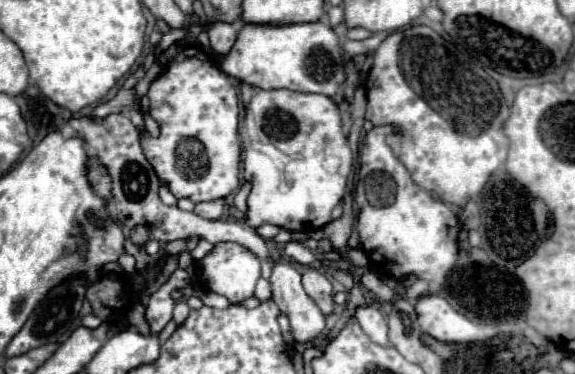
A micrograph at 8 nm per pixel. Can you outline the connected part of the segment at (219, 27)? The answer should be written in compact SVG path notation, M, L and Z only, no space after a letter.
M210 22L206 26L214 54L224 54L228 52L228 48L232 48L232 44L236 42L238 26L240 24L228 24L228 22Z

